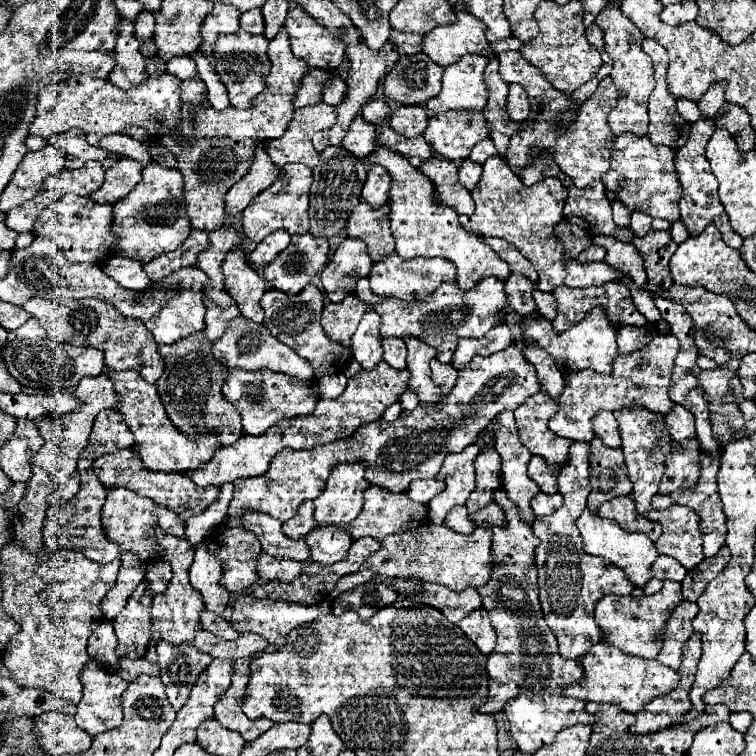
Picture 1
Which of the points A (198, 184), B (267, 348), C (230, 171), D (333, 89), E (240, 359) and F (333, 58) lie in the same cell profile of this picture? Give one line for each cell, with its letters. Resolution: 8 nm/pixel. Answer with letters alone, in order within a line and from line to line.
A C
B E
D
F

